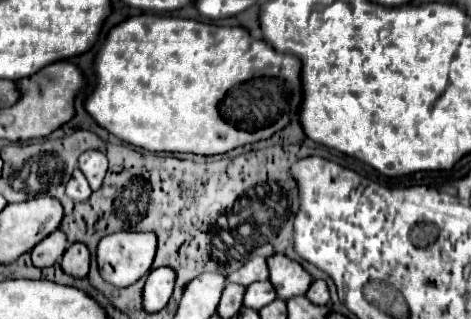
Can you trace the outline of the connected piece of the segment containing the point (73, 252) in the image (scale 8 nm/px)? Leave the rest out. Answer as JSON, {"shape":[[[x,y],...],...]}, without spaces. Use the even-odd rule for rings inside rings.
{"shape":[[[72,243],[62,261],[62,269],[72,277],[86,277],[90,271],[90,251],[84,243]]]}

